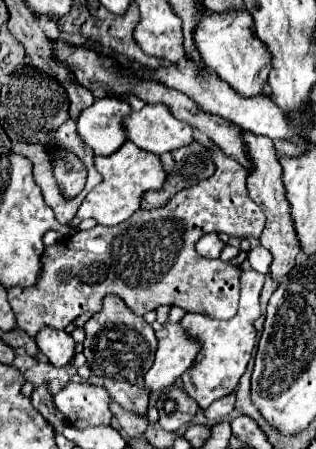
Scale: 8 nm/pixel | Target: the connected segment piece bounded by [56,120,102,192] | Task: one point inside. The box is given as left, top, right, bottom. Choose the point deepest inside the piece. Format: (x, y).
(68, 138)

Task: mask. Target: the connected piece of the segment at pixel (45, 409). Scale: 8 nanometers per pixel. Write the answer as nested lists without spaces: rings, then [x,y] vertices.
[[[42,384],[38,386],[34,392],[32,392],[32,406],[42,412],[46,418],[54,412],[54,406],[52,406],[52,394],[48,392],[48,384]]]

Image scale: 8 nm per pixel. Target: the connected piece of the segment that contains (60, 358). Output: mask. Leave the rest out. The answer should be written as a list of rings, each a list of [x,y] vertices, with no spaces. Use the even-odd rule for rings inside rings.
[[[40,330],[40,334],[36,336],[36,344],[52,366],[68,366],[74,358],[76,342],[64,330]]]

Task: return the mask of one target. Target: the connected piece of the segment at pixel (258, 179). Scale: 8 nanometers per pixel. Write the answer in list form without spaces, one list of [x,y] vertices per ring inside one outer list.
[[[244,134],[244,142],[248,142],[248,154],[252,154],[252,174],[248,176],[248,196],[262,208],[266,214],[266,224],[262,234],[258,236],[260,244],[270,250],[272,264],[270,264],[270,276],[274,280],[280,280],[282,274],[288,274],[288,270],[294,266],[296,256],[300,254],[300,242],[296,238],[296,230],[290,216],[290,204],[286,198],[286,190],[282,184],[282,166],[276,160],[276,152],[270,138],[256,136],[256,134]]]

